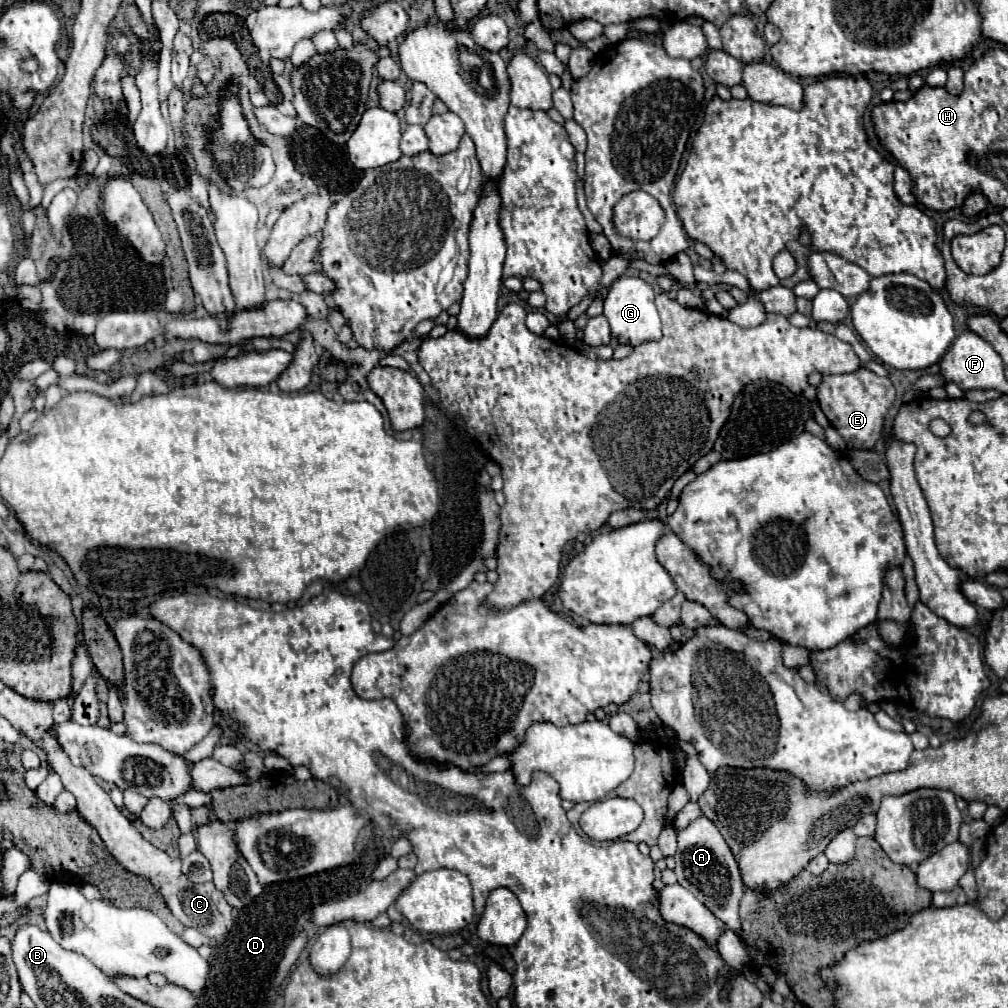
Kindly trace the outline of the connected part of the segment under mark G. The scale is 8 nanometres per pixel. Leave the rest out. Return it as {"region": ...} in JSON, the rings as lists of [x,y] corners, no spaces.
{"region":[[[621,276],[617,278],[605,296],[605,318],[611,324],[613,338],[617,338],[621,344],[637,346],[645,340],[659,340],[661,338],[661,320],[655,308],[655,292],[651,284],[647,284],[643,278],[637,276]]]}

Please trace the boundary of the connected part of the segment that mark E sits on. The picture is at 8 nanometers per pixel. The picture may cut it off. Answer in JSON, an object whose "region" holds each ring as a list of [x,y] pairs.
{"region":[[[859,368],[855,372],[839,376],[823,374],[821,384],[817,386],[817,400],[831,426],[851,448],[869,450],[881,438],[885,414],[895,400],[895,386],[889,378],[877,376],[867,368]]]}

